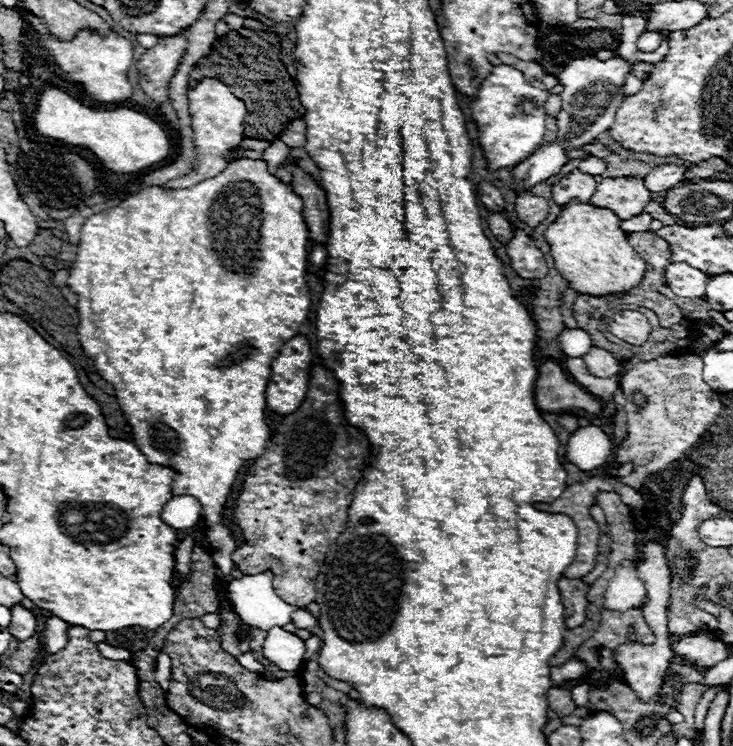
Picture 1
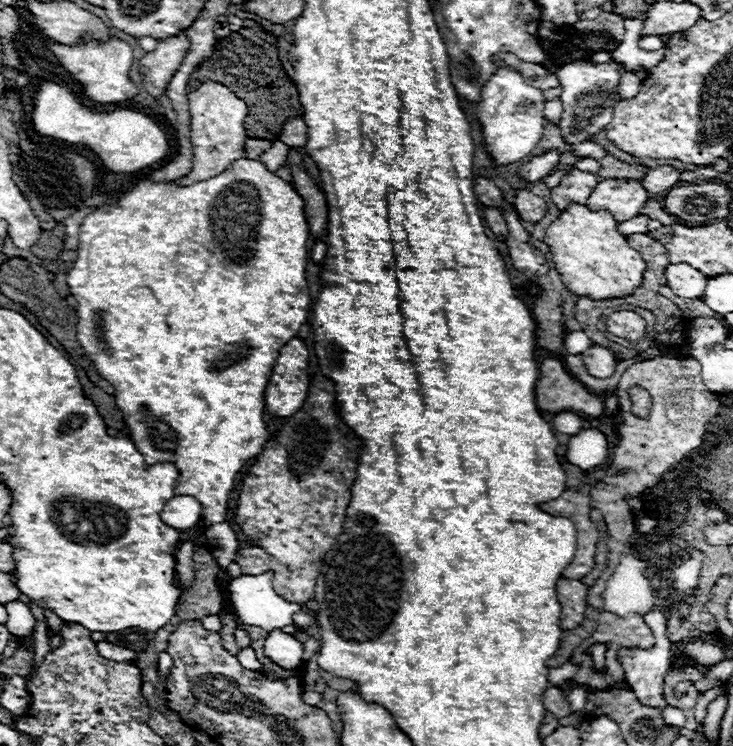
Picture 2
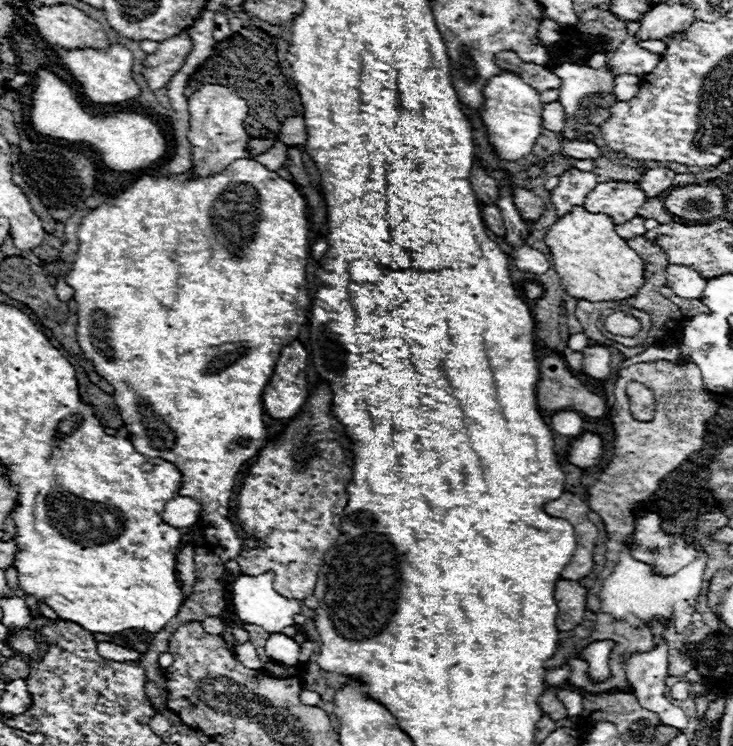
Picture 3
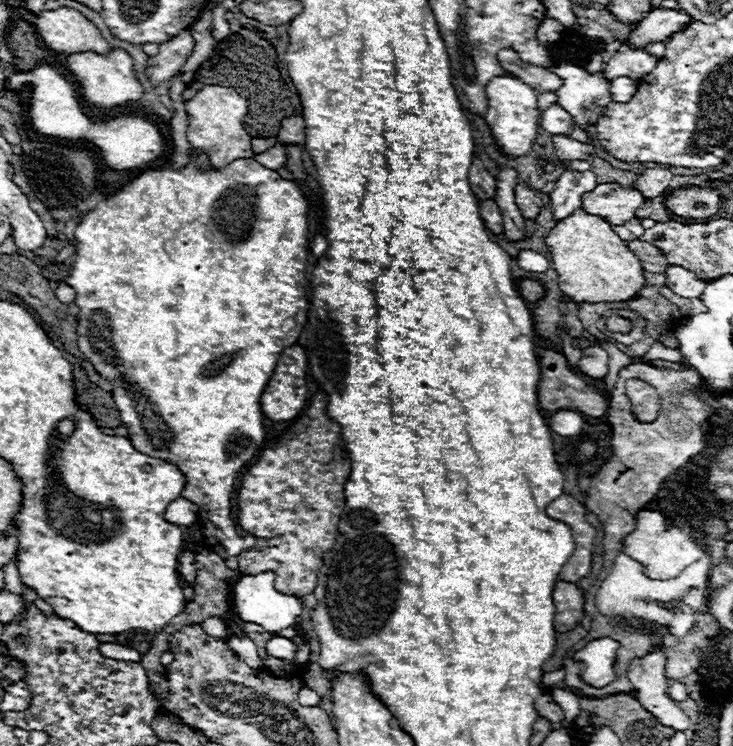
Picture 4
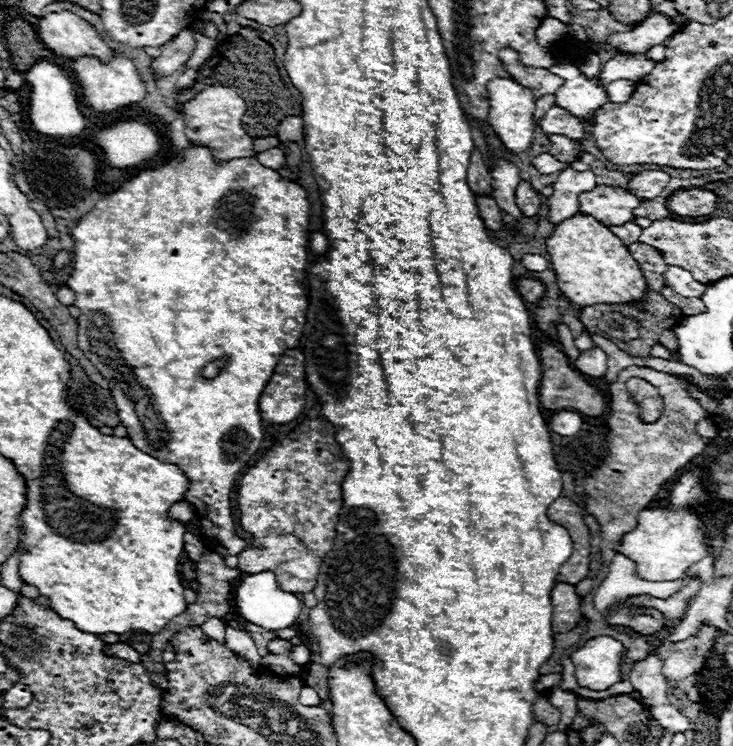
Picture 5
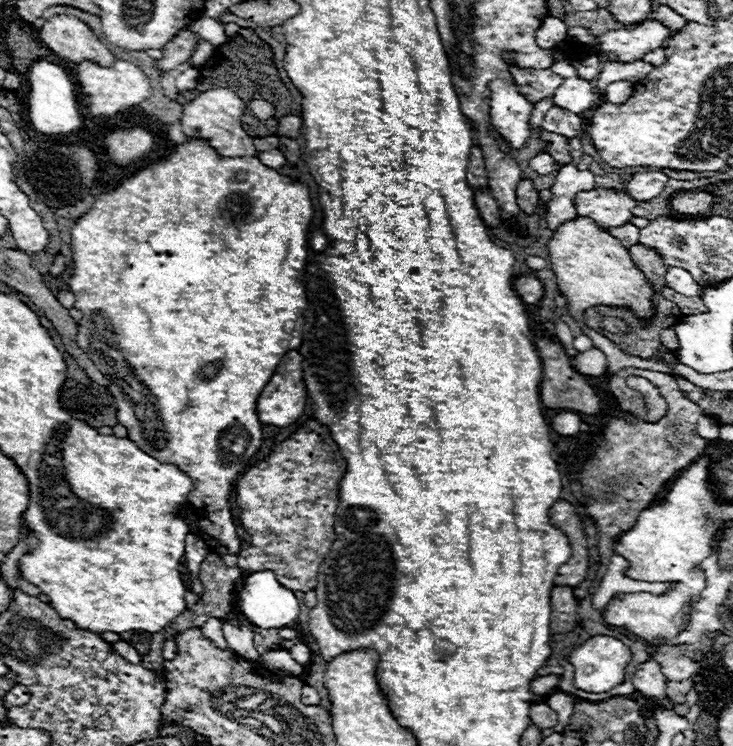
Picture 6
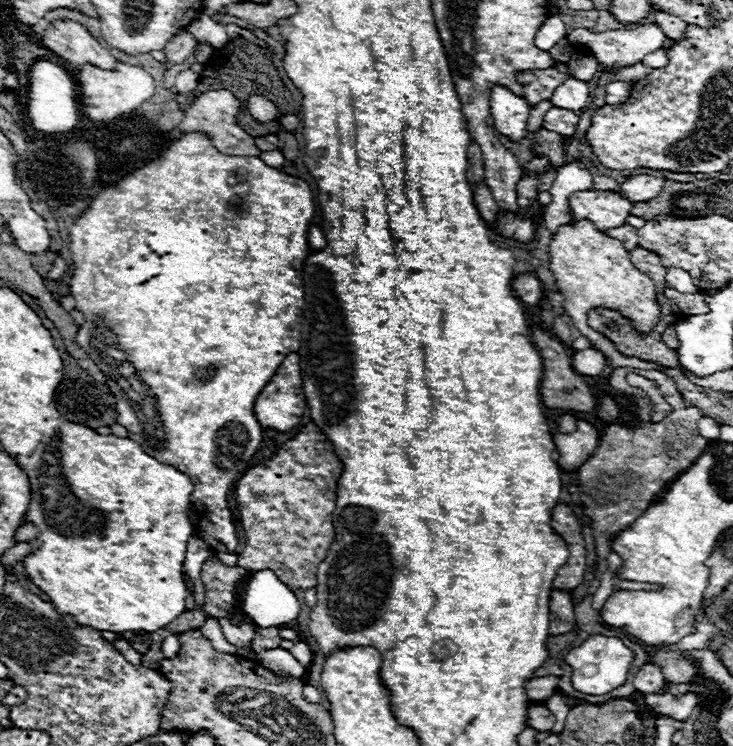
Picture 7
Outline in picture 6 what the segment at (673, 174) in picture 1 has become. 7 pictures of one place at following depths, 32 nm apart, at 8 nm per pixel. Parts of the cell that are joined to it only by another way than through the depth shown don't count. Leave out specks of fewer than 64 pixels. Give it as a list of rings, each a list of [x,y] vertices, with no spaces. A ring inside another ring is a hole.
[[[642,172],[642,174],[634,174],[626,182],[624,190],[632,198],[644,202],[644,200],[652,200],[652,198],[660,196],[666,182],[668,182],[668,176],[662,174],[662,172]]]

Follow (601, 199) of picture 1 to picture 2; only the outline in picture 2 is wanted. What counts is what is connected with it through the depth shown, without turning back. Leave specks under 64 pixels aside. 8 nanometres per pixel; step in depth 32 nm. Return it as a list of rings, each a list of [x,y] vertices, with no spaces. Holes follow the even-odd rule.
[[[602,180],[586,204],[592,210],[608,210],[618,222],[624,222],[638,216],[648,200],[640,180]]]

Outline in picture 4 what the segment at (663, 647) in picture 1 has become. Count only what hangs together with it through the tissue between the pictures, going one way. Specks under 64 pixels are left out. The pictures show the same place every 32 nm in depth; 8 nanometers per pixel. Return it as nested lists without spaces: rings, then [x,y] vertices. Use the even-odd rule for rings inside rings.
[[[658,648],[642,658],[634,658],[628,664],[626,674],[636,692],[638,702],[648,712],[656,714],[662,726],[670,726],[674,730],[686,730],[688,716],[668,698],[664,668],[666,668],[666,654],[662,648]]]

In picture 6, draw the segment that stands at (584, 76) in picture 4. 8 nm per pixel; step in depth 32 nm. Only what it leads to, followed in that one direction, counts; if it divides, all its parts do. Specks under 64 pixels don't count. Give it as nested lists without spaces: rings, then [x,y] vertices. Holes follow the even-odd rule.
[[[558,60],[550,68],[552,72],[564,76],[564,84],[554,92],[554,104],[566,108],[578,116],[590,112],[596,104],[600,106],[602,94],[592,86],[592,82],[578,76],[576,68],[566,60]]]

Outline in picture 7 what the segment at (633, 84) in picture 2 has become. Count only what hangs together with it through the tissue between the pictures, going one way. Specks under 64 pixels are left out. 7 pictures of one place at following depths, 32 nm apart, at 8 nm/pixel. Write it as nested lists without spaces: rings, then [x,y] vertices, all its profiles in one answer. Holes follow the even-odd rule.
[[[614,82],[614,94],[610,96],[610,100],[606,98],[608,104],[622,104],[630,98],[630,92],[632,92],[632,84],[628,82]]]

